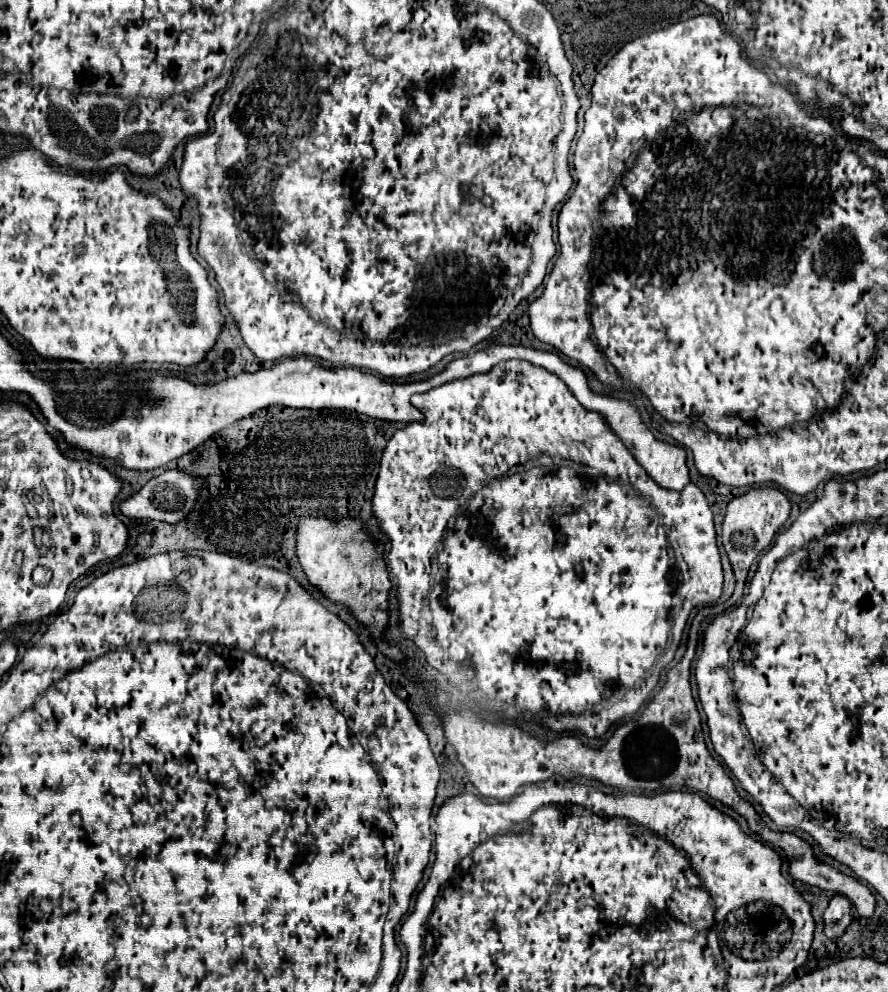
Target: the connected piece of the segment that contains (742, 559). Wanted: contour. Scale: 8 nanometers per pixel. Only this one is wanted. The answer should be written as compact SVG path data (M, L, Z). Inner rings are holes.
M754 487L754 489L748 489L740 497L734 497L728 503L726 517L722 521L722 547L724 547L724 551L726 551L730 563L732 563L732 571L734 571L734 577L736 577L736 589L734 589L734 595L726 603L718 603L718 605L706 607L708 613L704 613L704 615L718 615L718 613L734 607L740 601L742 589L744 589L744 581L746 581L746 575L748 575L748 569L750 569L752 561L766 547L770 547L776 531L784 525L788 515L790 515L790 501L776 487Z

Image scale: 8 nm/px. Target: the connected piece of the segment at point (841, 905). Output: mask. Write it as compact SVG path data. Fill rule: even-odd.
M836 895L828 909L822 915L824 919L824 935L828 939L838 939L842 937L842 933L846 931L846 927L852 923L852 915L850 915L850 901L844 899L842 895Z

